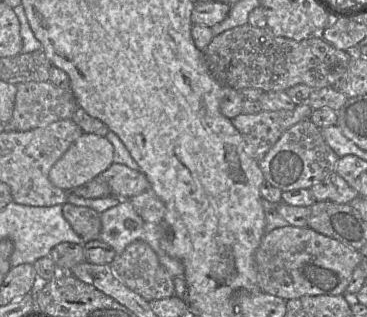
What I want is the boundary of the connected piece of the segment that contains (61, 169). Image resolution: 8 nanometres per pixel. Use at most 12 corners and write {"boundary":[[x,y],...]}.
{"boundary":[[83,133],[49,172],[67,192],[113,164],[113,145]]}

